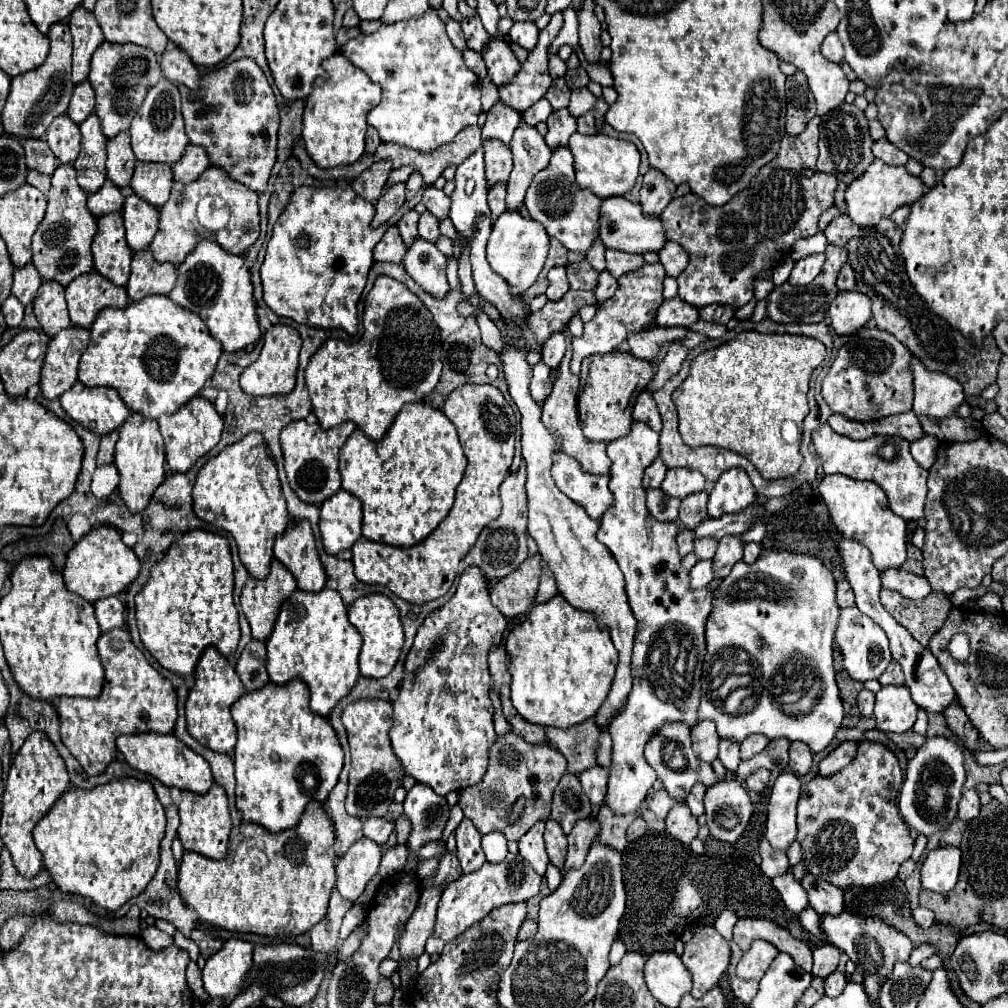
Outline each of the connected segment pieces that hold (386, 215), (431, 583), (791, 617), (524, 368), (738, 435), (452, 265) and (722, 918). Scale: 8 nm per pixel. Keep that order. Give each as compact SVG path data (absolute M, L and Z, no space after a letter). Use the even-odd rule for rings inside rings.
M395 183L375 205L375 217L371 221L373 227L387 225L399 213L405 203L405 183Z
M463 385L455 389L447 397L443 413L457 427L461 447L469 461L447 517L425 541L413 547L393 547L361 537L351 549L355 577L359 581L385 585L397 597L415 605L443 597L451 589L459 561L475 545L481 529L499 517L499 485L507 477L513 461L515 413L495 385Z
M761 545L761 555L753 565L747 565L739 561L729 577L725 577L719 587L715 589L715 601L713 609L707 617L705 625L705 641L707 641L707 655L705 663L711 663L723 649L743 649L753 659L757 659L761 673L763 673L763 699L759 699L757 707L745 713L723 713L723 709L717 709L713 701L707 695L701 695L699 703L699 721L713 721L717 725L717 733L721 739L737 741L741 743L745 737L753 733L765 735L769 741L775 739L787 739L787 741L803 741L809 745L813 753L819 753L827 749L841 727L841 721L845 717L843 703L839 697L839 689L835 683L835 669L833 669L833 635L837 629L839 619L839 607L835 603L837 599L837 583L833 573L821 563L821 559L805 553L793 553L785 549L765 547ZM815 685L815 697L809 707L809 711L801 711L803 697L809 693L809 689Z
M503 335L503 353L501 353L503 373L509 383L509 393L521 413L521 445L523 445L523 459L527 463L525 491L529 499L529 535L535 539L543 561L553 571L559 593L573 607L593 611L599 617L599 625L611 629L613 645L619 651L619 663L617 663L613 687L603 707L597 713L597 725L605 727L621 709L627 693L631 691L633 677L631 677L629 663L631 663L631 647L633 647L633 635L635 635L637 623L633 619L633 613L629 609L627 595L623 589L625 585L623 573L619 571L607 547L597 541L599 525L595 525L595 521L585 513L585 509L579 503L567 499L565 493L561 493L551 479L551 465L553 465L551 455L559 451L559 447L557 447L555 433L551 433L541 423L541 407L529 393L531 367L527 365L525 355L527 355L527 349L515 349L509 343L509 339Z
M741 331L731 341L699 353L691 361L687 379L675 389L673 401L679 411L679 433L689 447L713 445L747 457L763 479L791 477L799 471L803 419L809 411L807 389L811 371L825 359L825 345L807 335Z
M455 255L447 257L447 279L451 289L459 289L459 277L457 277L457 259Z
M723 911L715 921L715 929L731 941L731 931L733 931L735 923L737 923L737 915L733 911Z

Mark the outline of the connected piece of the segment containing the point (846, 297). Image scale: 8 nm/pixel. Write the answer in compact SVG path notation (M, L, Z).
M841 291L829 307L829 327L837 335L851 335L871 319L871 301L859 291Z

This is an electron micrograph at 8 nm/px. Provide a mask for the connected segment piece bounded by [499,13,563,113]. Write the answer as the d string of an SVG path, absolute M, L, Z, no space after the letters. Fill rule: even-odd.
M563 13L551 15L549 25L539 31L539 43L521 65L515 81L499 89L499 97L519 113L529 109L541 97L545 97L547 89L551 87L551 75L547 71L547 49L561 31L561 27L563 27Z

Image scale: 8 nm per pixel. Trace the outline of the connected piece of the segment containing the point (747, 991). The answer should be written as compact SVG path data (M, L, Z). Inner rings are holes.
M733 977L731 979L731 989L735 993L735 997L743 1003L743 1005L749 1005L759 989L759 983L757 981L743 981L739 977Z

